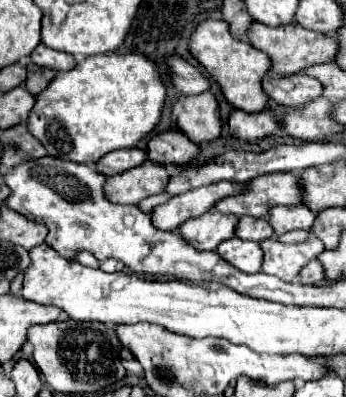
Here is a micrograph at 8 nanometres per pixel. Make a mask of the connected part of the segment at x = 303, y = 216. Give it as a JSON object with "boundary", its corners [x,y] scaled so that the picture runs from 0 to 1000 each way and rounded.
{"boundary":[[[850,516],[850,521],[792,521],[775,537],[775,562],[792,572],[792,597],[809,597],[827,582],[844,577],[884,577],[896,582],[902,562],[913,552],[913,537],[896,531],[890,521]]]}

